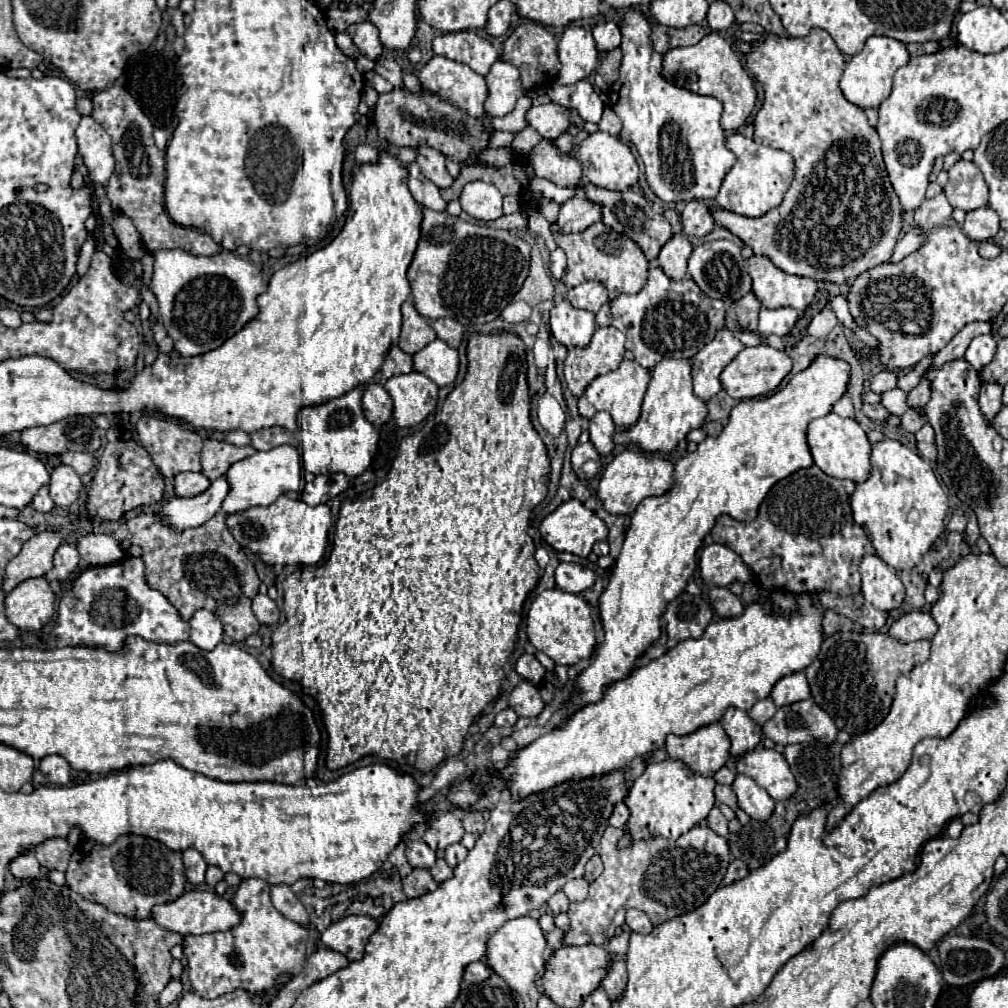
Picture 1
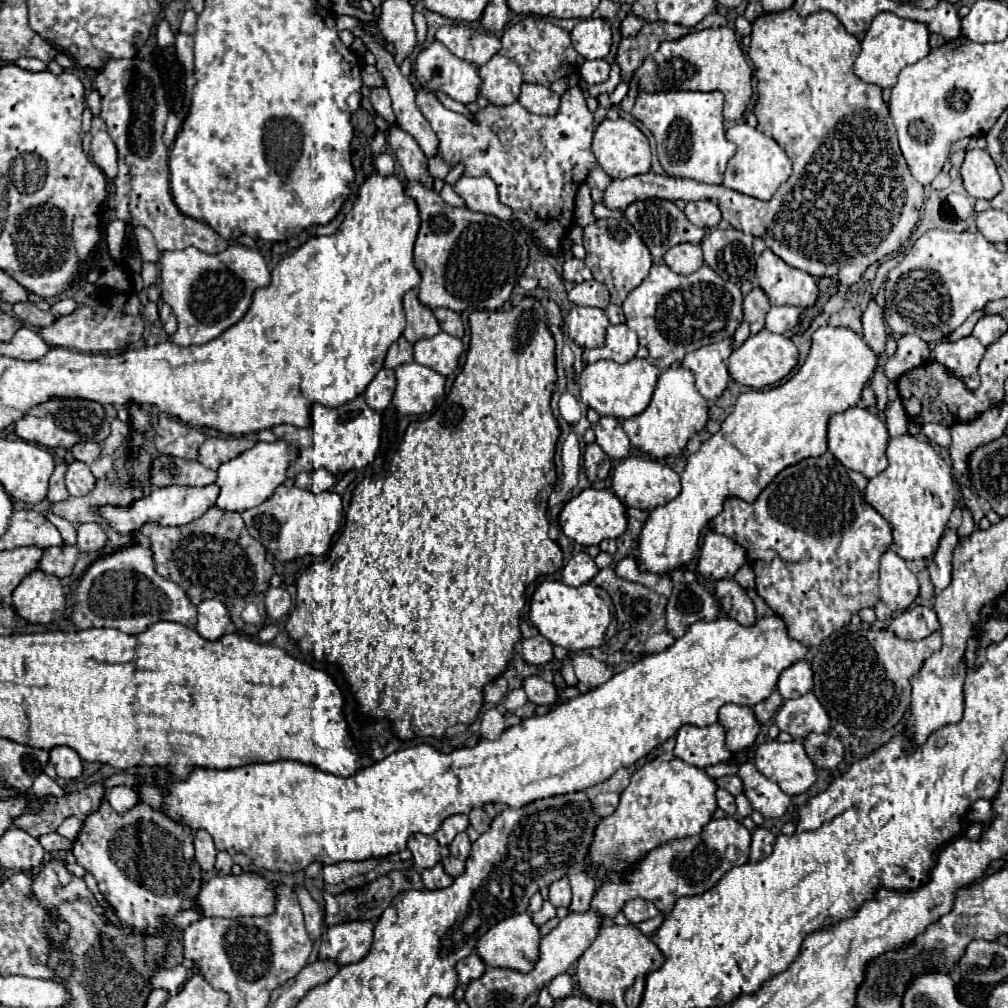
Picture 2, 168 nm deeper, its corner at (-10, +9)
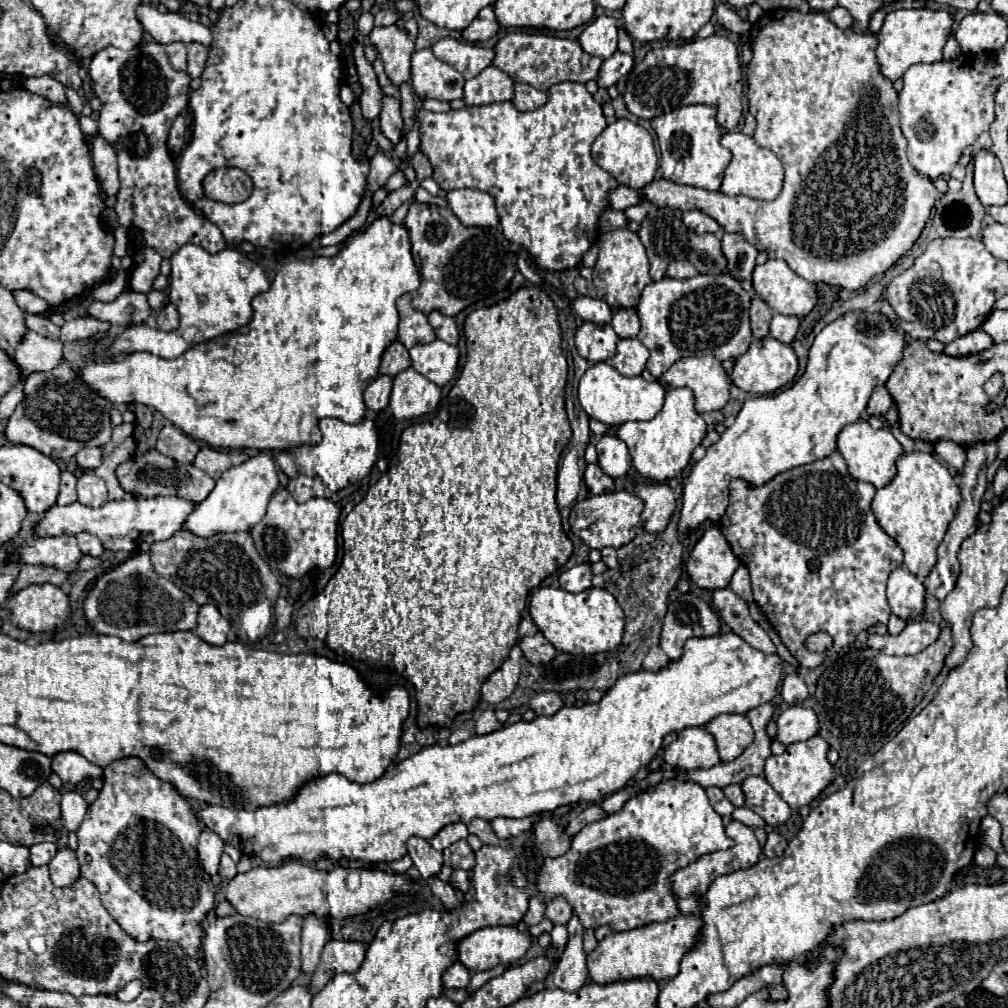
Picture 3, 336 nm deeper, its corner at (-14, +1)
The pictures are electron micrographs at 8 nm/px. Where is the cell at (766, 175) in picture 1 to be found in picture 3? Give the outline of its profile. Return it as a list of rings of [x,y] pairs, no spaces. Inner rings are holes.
[[[726,132],[720,144],[732,152],[732,162],[724,172],[720,188],[724,194],[744,194],[756,200],[774,200],[780,194],[784,182],[784,166],[772,150],[760,148],[752,136],[746,136],[742,132]]]

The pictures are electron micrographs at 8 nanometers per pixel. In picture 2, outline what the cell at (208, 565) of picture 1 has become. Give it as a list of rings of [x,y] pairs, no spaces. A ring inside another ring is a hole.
[[[212,506],[204,516],[190,524],[162,528],[150,522],[142,528],[142,534],[152,540],[154,566],[160,576],[180,584],[192,604],[200,604],[206,598],[220,600],[228,608],[238,632],[250,632],[252,626],[246,630],[240,612],[248,602],[256,602],[264,612],[264,592],[270,586],[274,566],[266,560],[264,546],[248,534],[238,512],[230,514]]]

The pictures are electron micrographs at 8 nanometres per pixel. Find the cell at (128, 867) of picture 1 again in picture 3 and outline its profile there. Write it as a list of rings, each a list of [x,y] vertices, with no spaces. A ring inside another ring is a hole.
[[[138,758],[116,760],[104,768],[104,786],[96,802],[88,808],[78,830],[80,876],[96,884],[104,908],[138,942],[168,940],[182,946],[190,958],[198,958],[202,944],[202,922],[214,908],[216,888],[198,862],[198,836],[202,828],[184,796],[168,782],[156,778]]]

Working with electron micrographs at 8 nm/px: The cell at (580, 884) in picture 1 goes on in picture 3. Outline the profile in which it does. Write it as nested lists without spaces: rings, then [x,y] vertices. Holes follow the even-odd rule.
[[[572,914],[568,922],[568,944],[566,950],[556,964],[556,970],[552,974],[554,986],[564,992],[576,992],[588,982],[588,970],[586,970],[586,952],[582,948],[582,936],[584,926],[578,918],[578,914]]]

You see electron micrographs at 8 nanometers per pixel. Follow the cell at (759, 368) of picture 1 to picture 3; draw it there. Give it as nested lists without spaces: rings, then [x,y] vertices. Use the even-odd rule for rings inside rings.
[[[766,336],[764,340],[752,340],[748,352],[736,360],[730,378],[732,378],[732,384],[736,384],[738,388],[742,388],[746,392],[772,394],[778,388],[782,388],[784,384],[792,382],[796,372],[798,372],[798,358],[796,358],[792,346],[782,344],[780,340],[774,340],[772,336]]]

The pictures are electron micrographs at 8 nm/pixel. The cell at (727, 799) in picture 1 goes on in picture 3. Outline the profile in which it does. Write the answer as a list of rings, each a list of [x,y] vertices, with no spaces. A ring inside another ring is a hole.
[[[730,784],[724,788],[724,794],[726,798],[734,804],[734,806],[744,806],[744,792],[742,792],[742,786],[740,784]]]

